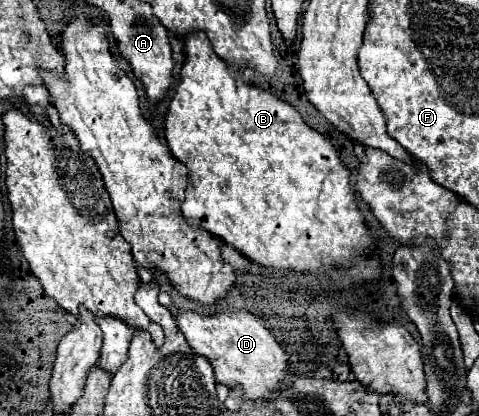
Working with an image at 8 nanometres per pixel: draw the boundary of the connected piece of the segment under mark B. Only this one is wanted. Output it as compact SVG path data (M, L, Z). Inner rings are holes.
M193 30L185 36L183 40L183 52L185 52L185 60L181 64L181 74L179 74L179 84L175 88L173 98L169 100L169 108L165 114L165 140L173 152L173 156L177 160L181 160L187 166L187 188L185 188L185 198L181 202L181 212L183 216L187 216L187 220L191 220L191 224L199 224L201 228L205 228L207 232L223 238L227 244L231 244L233 248L237 248L241 254L245 254L249 260L263 264L263 266L275 266L281 270L309 270L309 272L319 272L319 274L327 274L329 278L333 278L333 288L343 288L345 284L351 282L375 282L381 270L381 264L377 258L367 258L367 250L373 248L373 238L363 222L363 216L355 204L353 192L349 190L349 170L343 166L343 162L339 160L335 148L331 146L331 142L327 142L317 130L309 128L305 124L305 120L301 118L301 114L285 100L281 100L275 92L265 90L261 86L249 84L241 78L241 72L235 72L227 62L223 62L211 48L211 42L207 40L203 30Z

